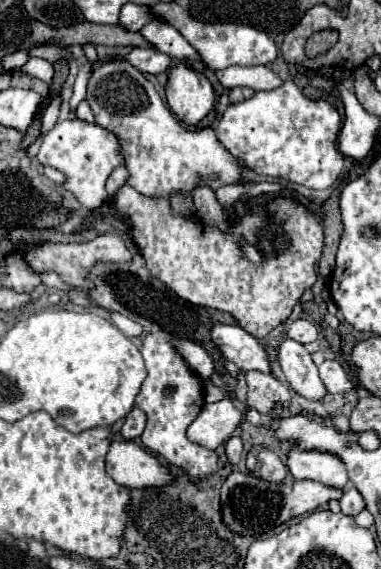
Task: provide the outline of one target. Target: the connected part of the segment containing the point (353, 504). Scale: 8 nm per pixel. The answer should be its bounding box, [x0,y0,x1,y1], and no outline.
[340,488,364,516]

